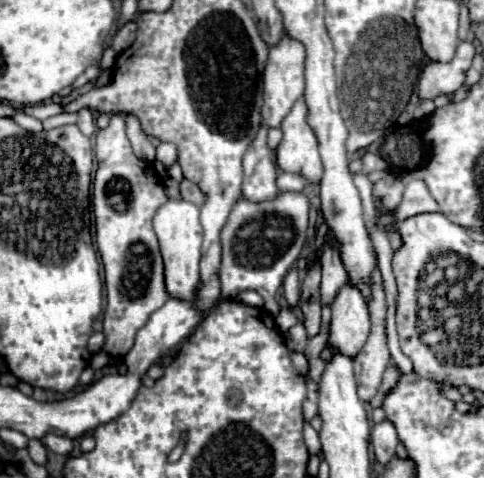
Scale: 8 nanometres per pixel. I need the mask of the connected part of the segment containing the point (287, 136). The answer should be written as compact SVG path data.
M304 96L296 100L290 114L282 122L284 138L276 148L278 166L284 172L300 172L310 182L320 182L322 178L322 162L316 142L316 132L308 126L308 106Z

